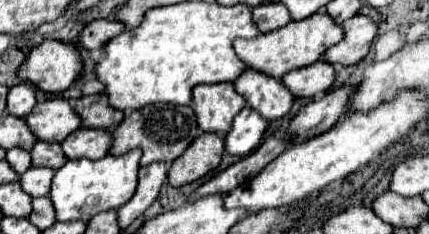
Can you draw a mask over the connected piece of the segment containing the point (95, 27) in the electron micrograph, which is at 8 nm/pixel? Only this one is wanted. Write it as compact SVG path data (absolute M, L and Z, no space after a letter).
M109 19L91 21L79 33L79 43L85 49L101 49L119 31L123 31L123 25L117 25L117 21L109 21Z

